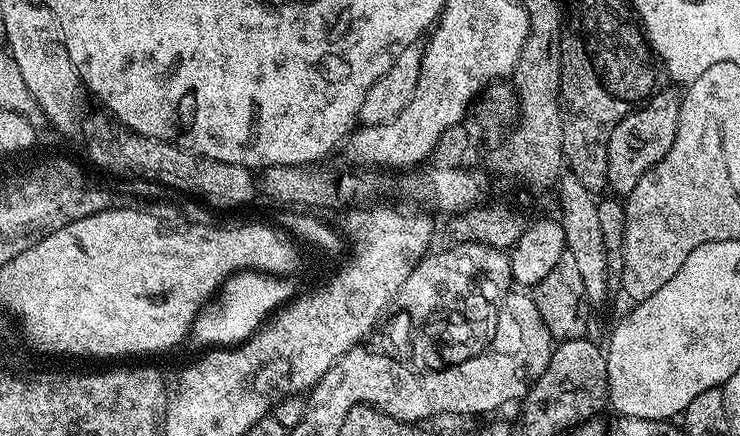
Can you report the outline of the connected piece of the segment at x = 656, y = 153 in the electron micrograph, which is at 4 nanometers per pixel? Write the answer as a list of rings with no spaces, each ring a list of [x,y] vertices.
[[[657,91],[643,104],[633,108],[630,114],[626,114],[618,126],[614,126],[608,147],[608,188],[617,197],[628,197],[634,186],[638,186],[638,178],[642,178],[642,174],[649,172],[655,164],[662,162],[662,158],[666,158],[666,154],[670,154],[670,146],[674,146],[674,138],[678,134],[680,102],[679,95]]]

